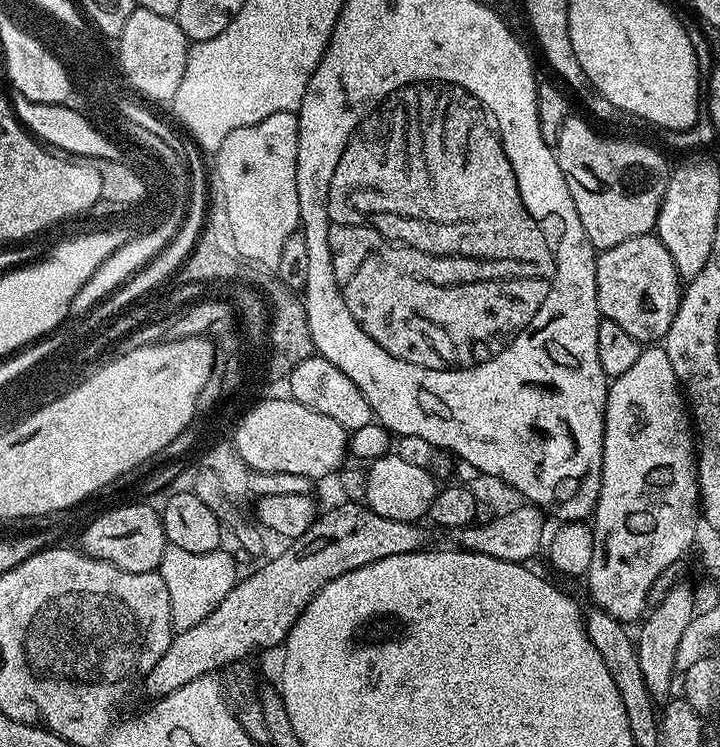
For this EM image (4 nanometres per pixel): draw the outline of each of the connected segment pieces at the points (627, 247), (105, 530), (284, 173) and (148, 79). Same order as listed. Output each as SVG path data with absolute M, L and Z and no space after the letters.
M655 234L631 236L626 242L597 255L596 297L600 315L622 326L622 330L641 345L663 341L670 330L670 322L674 322L674 314L678 314L681 295L682 280L676 274L670 250L662 246Z
M124 504L96 516L84 528L79 547L84 555L104 560L134 574L155 572L162 562L162 554L170 547L164 533L164 522L159 511L148 504Z
M297 113L270 114L270 118L262 118L262 122L254 126L242 126L238 130L230 130L230 134L222 138L222 146L214 153L220 160L220 177L228 200L232 231L239 241L239 248L249 256L271 261L275 265L278 262L278 254L282 254L282 244L286 242L286 238L290 238L290 234L294 234L301 227L296 181L299 133L300 121Z
M137 6L133 8L130 18L126 18L126 26L122 26L118 43L118 68L132 78L132 88L145 101L148 99L170 102L178 90L178 82L182 82L190 47L188 35L176 25L175 19L153 14L150 10Z

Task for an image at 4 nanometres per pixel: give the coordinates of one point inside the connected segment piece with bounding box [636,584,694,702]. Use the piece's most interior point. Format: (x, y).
(657, 646)

